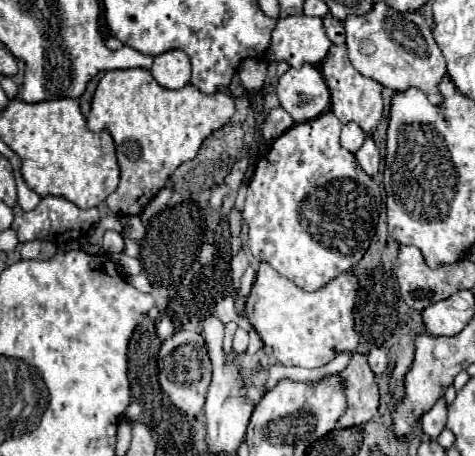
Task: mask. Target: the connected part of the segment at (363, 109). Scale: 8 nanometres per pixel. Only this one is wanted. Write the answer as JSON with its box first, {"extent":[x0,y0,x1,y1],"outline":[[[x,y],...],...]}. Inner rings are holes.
{"extent":[322,46,384,136],"outline":[[[332,46],[328,56],[324,58],[322,64],[322,76],[330,88],[330,110],[334,112],[334,116],[346,124],[346,122],[356,122],[360,124],[360,128],[372,136],[384,116],[384,100],[382,100],[382,86],[374,80],[364,78],[362,74],[358,74],[350,60],[348,60],[348,52],[344,46]]]}

